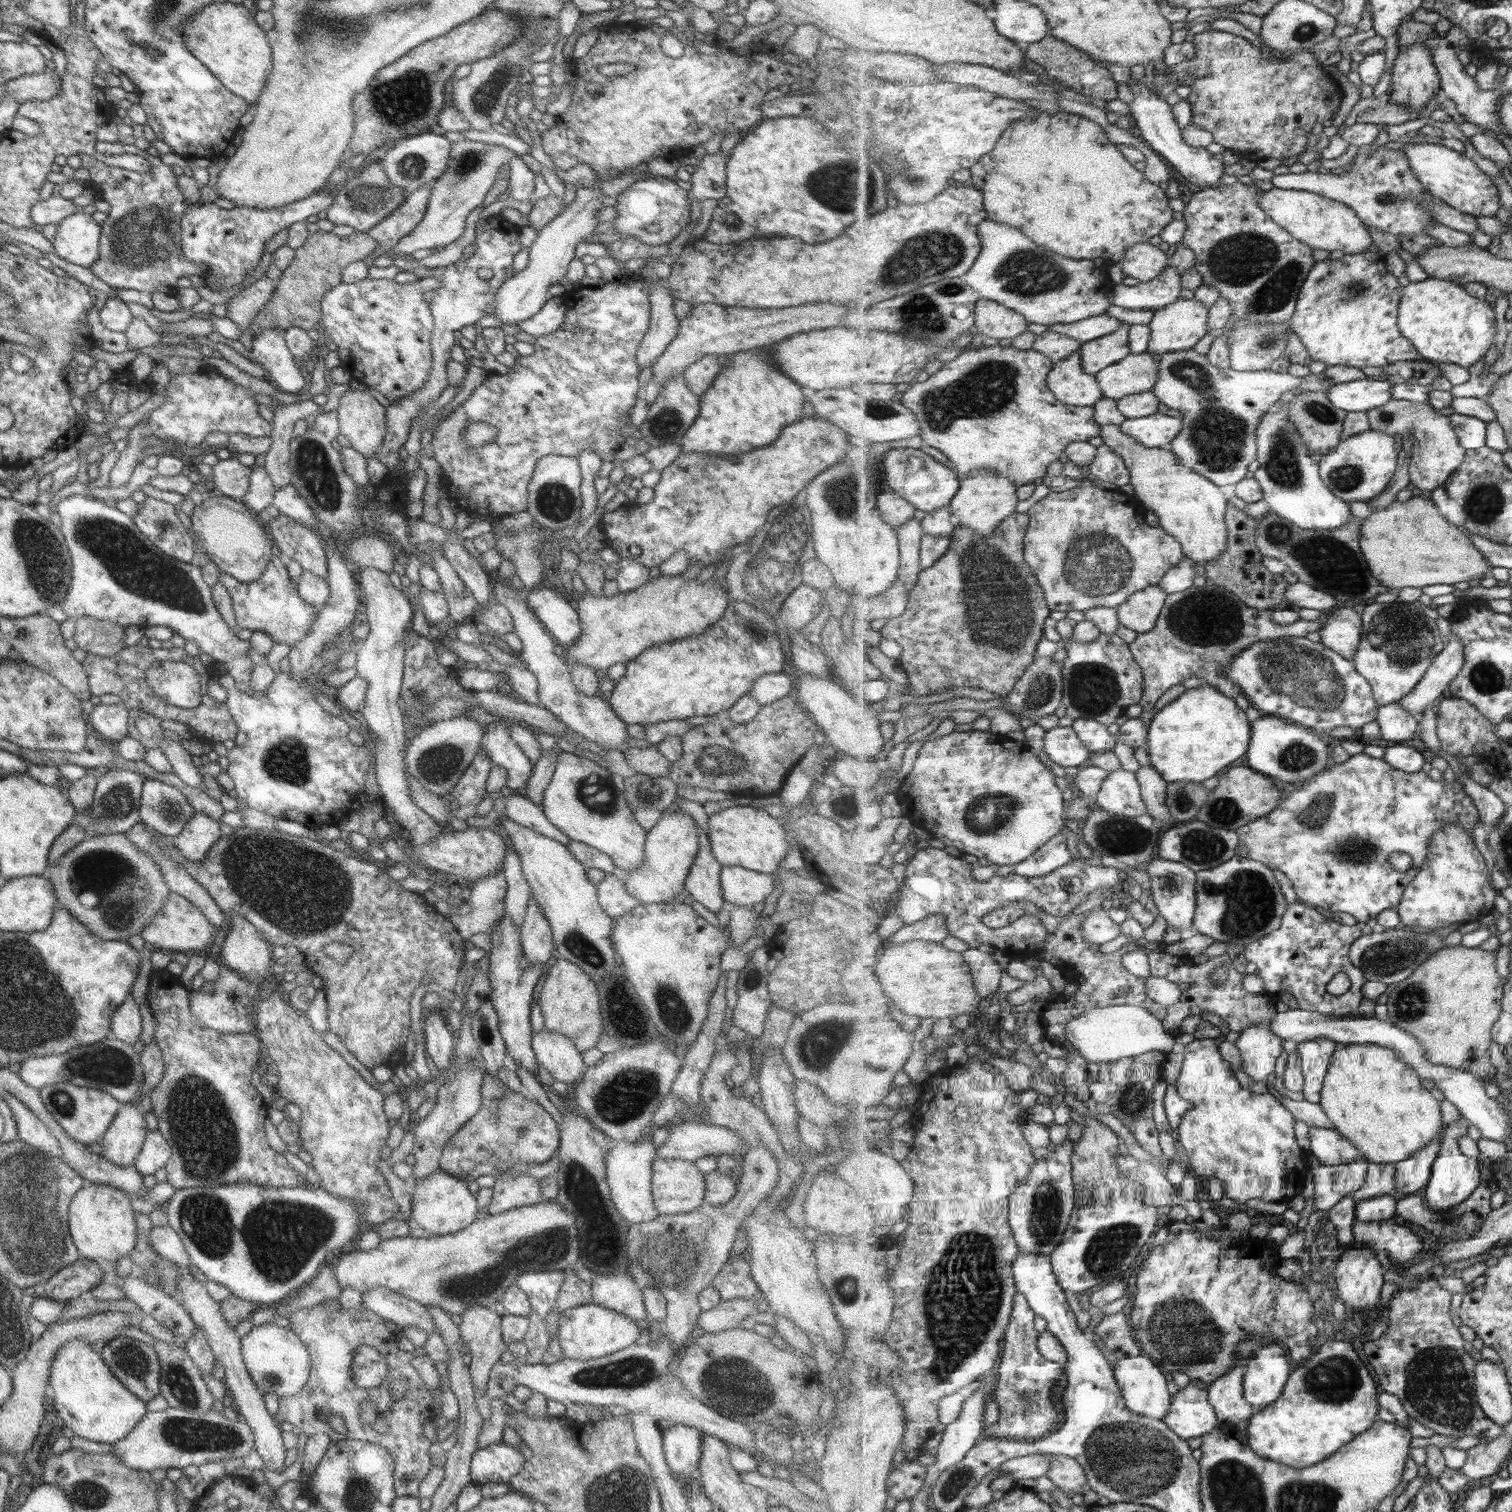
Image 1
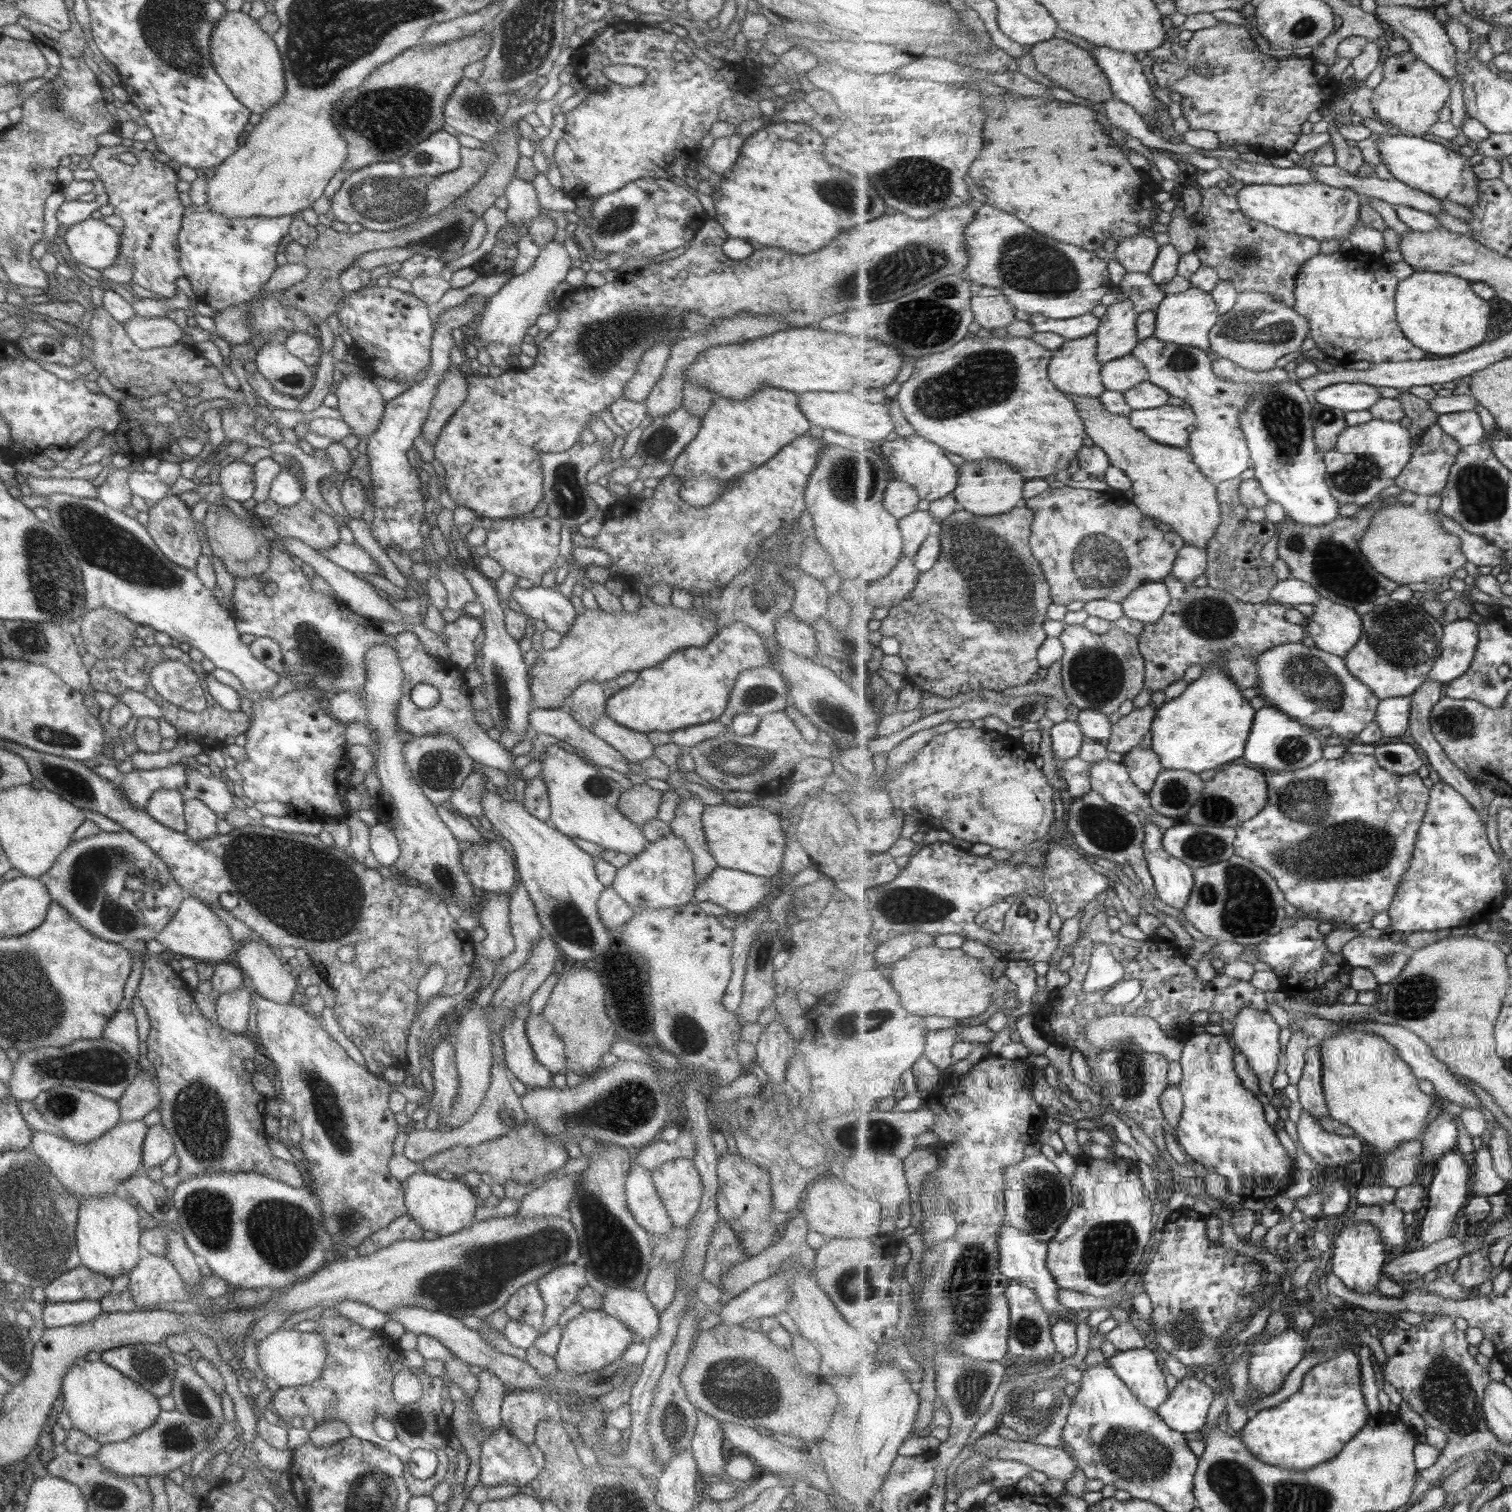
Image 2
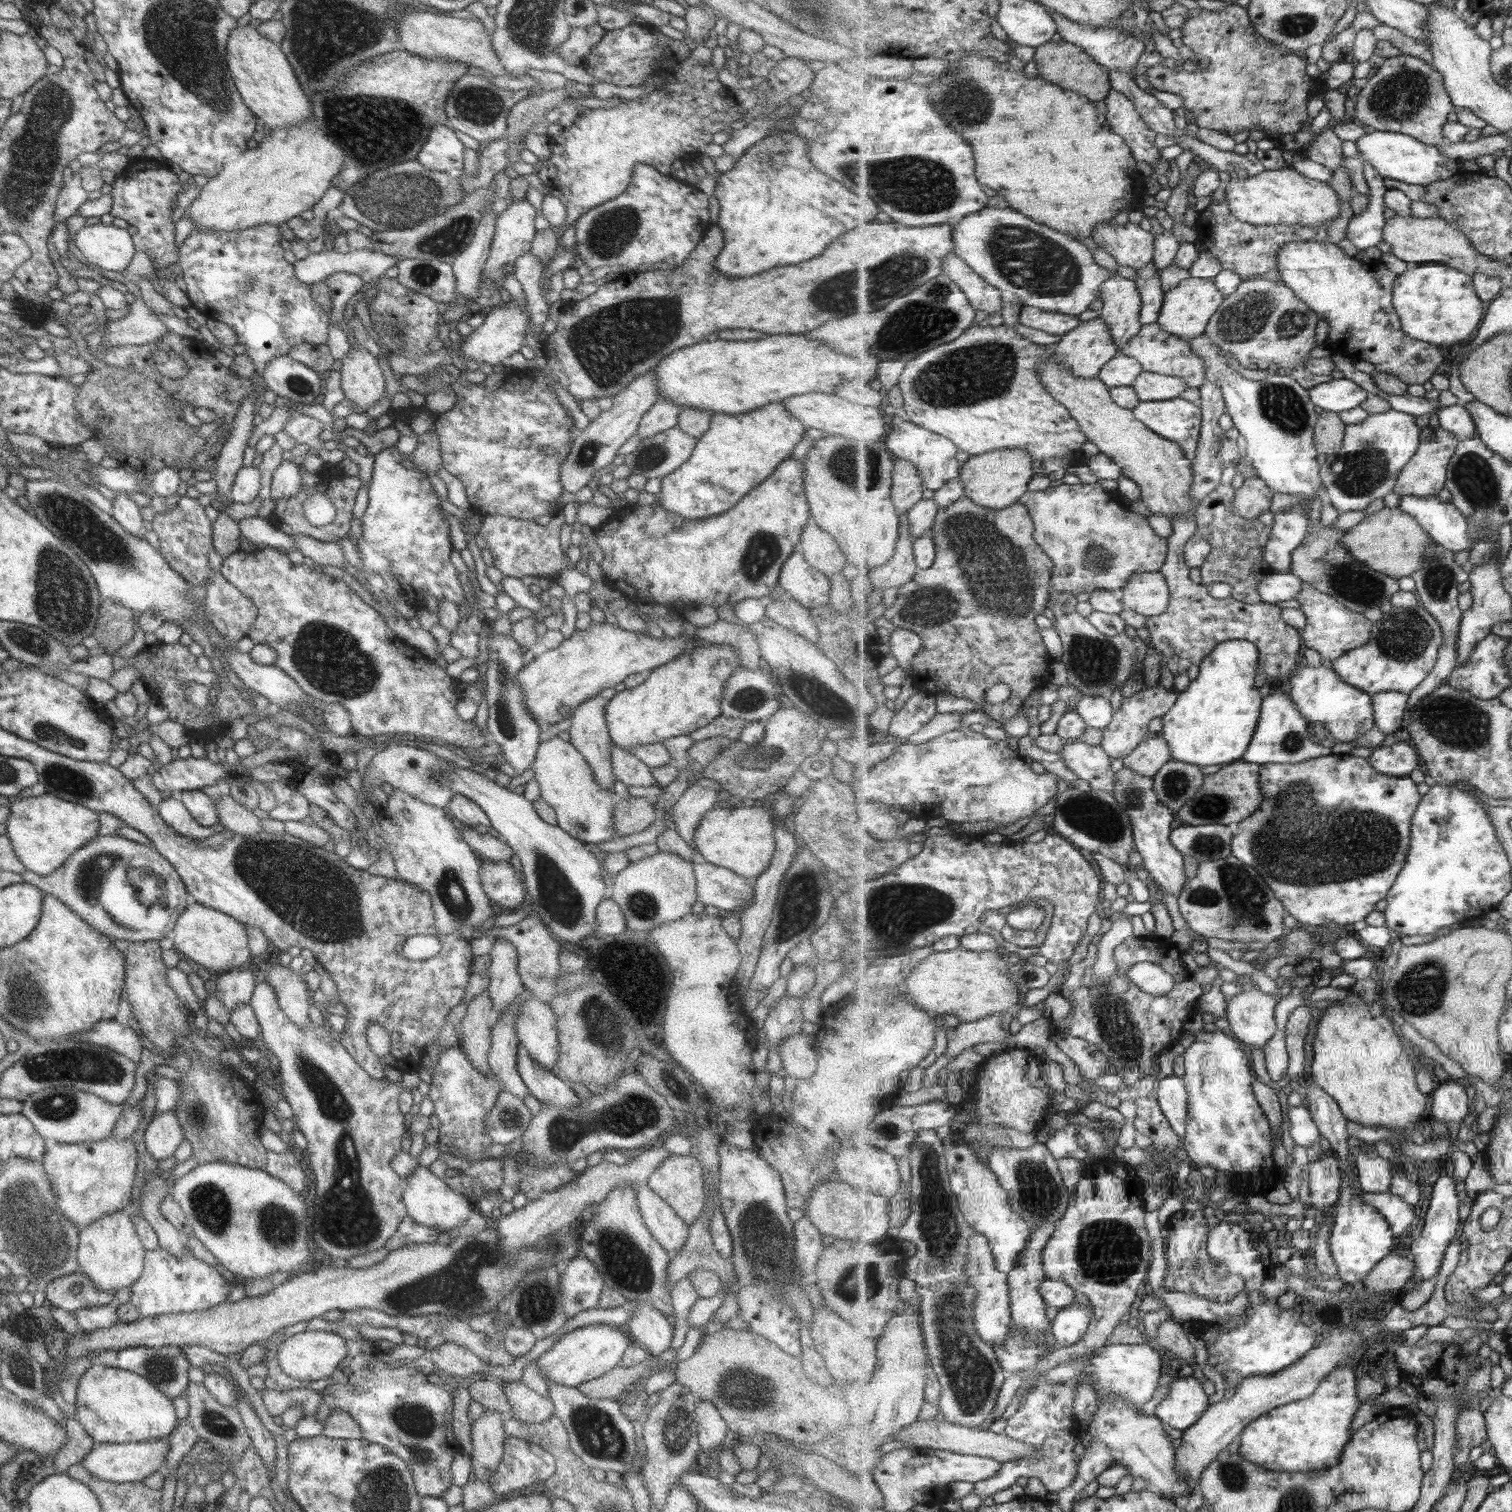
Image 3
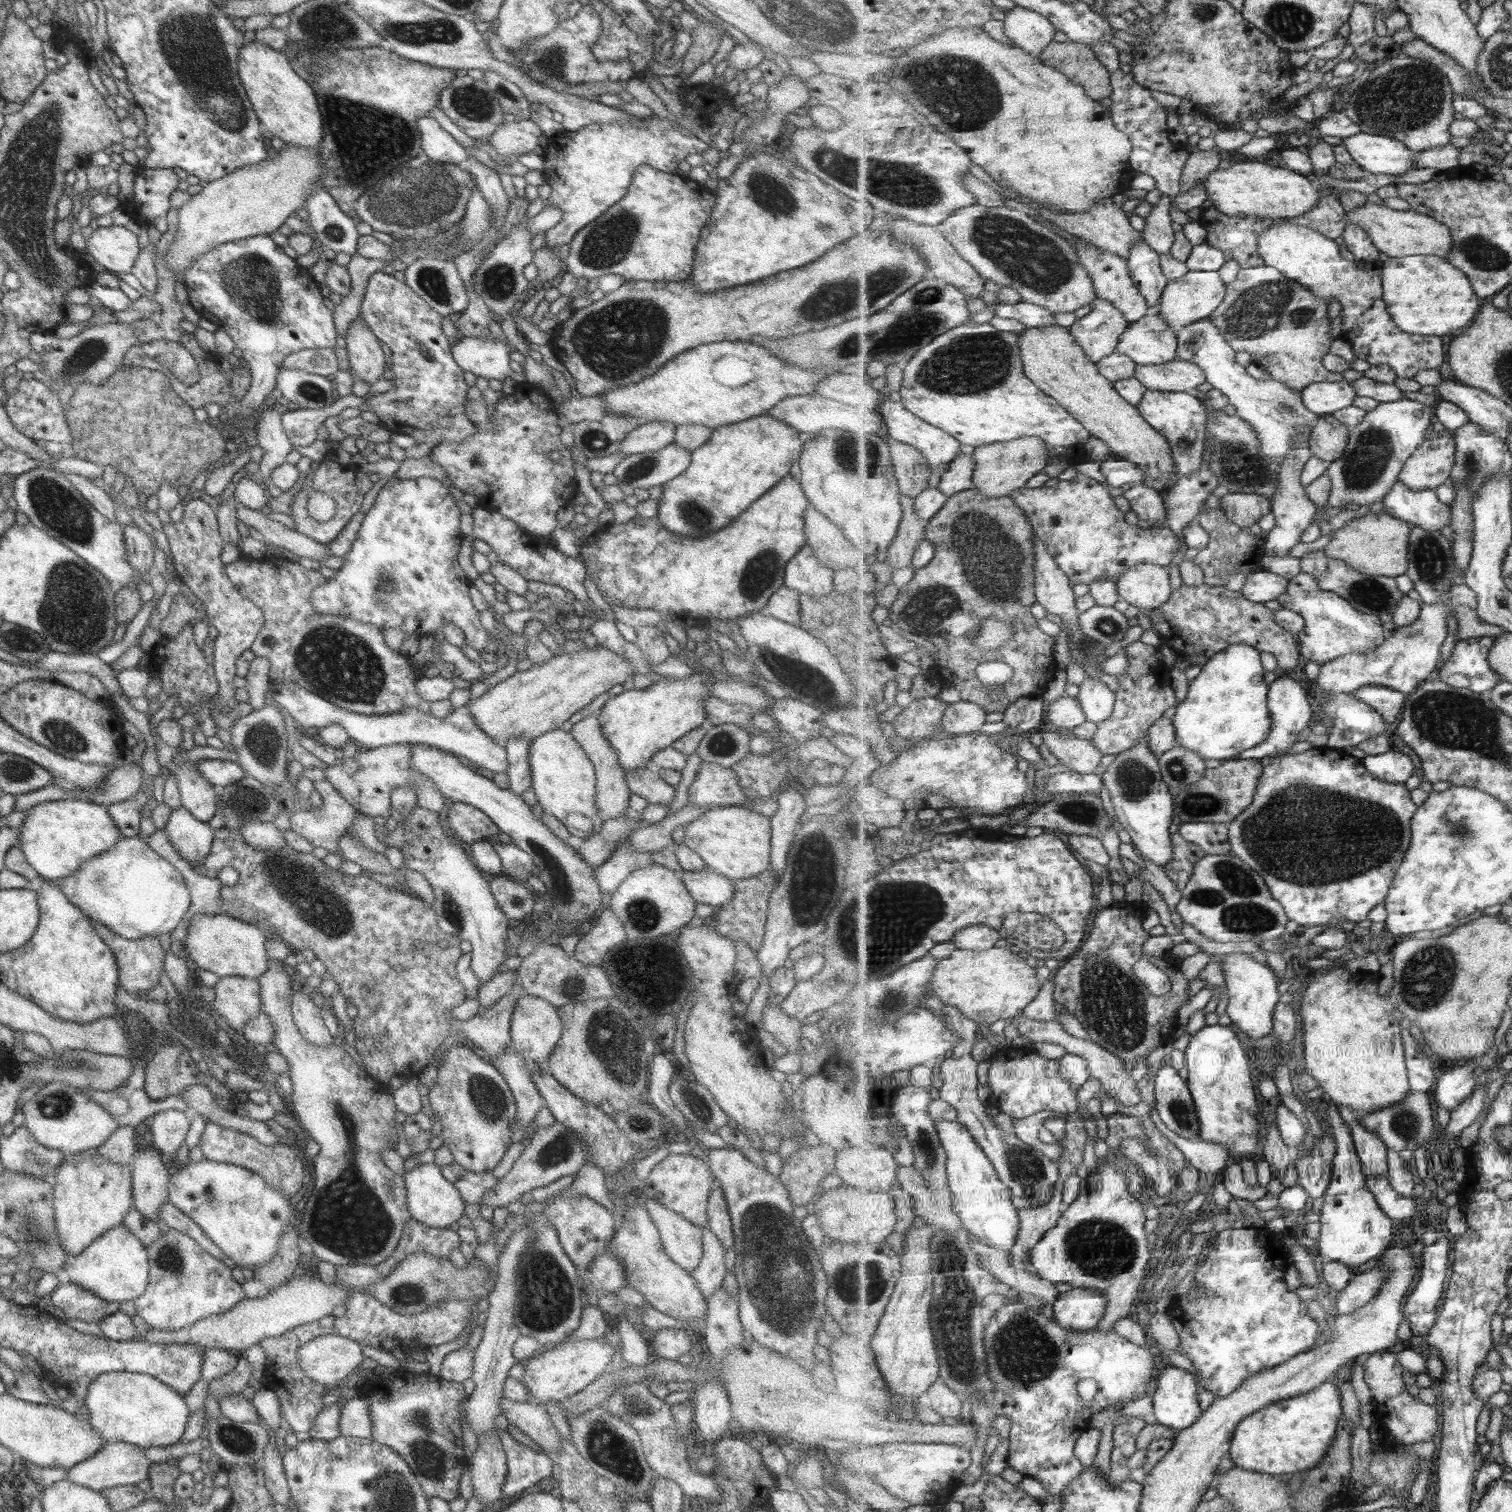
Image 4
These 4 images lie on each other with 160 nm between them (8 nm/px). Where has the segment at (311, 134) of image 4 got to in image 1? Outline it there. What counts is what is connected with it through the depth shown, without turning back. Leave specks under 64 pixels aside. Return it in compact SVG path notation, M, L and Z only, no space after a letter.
M227 1L206 4L184 22L183 40L187 50L199 61L231 94L242 98L246 104L254 104L266 86L271 70L271 49L265 31L255 24L254 16L239 4Z

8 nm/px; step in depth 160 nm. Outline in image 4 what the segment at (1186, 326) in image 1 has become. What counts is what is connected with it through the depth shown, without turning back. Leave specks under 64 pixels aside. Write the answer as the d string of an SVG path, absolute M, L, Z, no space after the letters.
M1189 270L1184 276L1169 281L1164 288L1160 300L1161 317L1176 330L1189 326L1194 322L1210 318L1211 314L1219 308L1227 294L1227 283L1217 272L1199 272Z

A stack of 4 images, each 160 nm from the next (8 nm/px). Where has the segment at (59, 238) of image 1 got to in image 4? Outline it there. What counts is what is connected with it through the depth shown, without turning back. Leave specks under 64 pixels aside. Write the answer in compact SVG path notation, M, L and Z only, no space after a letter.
M124 226L98 227L87 237L86 252L106 272L126 275L140 251L135 234Z

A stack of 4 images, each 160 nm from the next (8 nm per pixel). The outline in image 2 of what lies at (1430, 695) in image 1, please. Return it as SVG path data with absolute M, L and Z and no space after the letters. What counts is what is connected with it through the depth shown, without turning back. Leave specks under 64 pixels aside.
M1472 618L1451 622L1444 626L1441 653L1427 682L1441 682L1443 686L1464 676L1471 668L1479 645L1479 625Z

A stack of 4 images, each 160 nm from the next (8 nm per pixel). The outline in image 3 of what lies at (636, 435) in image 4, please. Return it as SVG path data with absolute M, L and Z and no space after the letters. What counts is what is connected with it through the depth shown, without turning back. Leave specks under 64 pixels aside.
M656 400L639 420L636 435L641 440L675 427L680 410L670 400Z

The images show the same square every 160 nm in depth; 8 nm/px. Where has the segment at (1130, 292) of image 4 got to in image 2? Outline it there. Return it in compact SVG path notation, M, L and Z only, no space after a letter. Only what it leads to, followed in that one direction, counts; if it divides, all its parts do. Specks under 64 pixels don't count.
M1128 297L1107 307L1096 330L1098 359L1102 365L1132 354L1140 341L1137 330L1139 315L1135 312L1133 300Z

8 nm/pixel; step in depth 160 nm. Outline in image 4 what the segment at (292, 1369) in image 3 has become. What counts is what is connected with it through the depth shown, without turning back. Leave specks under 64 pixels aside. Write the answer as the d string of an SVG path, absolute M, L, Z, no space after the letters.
M324 1334L296 1350L301 1372L316 1384L336 1387L363 1362L361 1346L348 1338Z

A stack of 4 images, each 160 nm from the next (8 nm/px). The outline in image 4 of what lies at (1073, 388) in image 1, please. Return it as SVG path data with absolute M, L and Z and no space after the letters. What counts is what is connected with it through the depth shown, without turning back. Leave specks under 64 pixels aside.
M1097 297L1091 311L1078 318L1070 329L1094 363L1117 351L1117 345L1130 325L1126 314L1107 299Z

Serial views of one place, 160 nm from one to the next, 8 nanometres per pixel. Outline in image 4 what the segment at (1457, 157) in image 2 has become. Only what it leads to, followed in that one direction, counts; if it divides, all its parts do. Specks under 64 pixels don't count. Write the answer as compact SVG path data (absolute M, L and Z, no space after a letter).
M1361 131L1344 141L1344 147L1355 161L1372 173L1403 176L1417 167L1415 151L1407 149L1405 143L1377 134Z

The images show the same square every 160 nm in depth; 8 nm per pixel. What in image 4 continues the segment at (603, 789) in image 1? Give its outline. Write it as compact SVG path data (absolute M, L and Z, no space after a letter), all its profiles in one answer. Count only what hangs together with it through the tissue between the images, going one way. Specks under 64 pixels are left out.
M553 729L541 734L530 741L528 746L529 754L527 763L530 769L531 792L535 794L537 803L542 808L542 812L559 821L570 834L569 844L576 849L578 844L587 838L590 833L595 833L600 829L602 820L597 816L594 805L594 784L595 776L585 752L579 743L567 731Z

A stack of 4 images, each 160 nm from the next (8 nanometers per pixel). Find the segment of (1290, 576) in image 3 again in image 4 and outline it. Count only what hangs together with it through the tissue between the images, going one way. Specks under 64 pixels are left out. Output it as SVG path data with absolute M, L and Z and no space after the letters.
M1257 571L1246 580L1242 595L1253 602L1269 602L1278 598L1287 590L1289 580L1273 572Z

